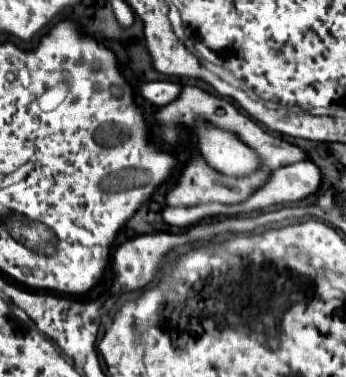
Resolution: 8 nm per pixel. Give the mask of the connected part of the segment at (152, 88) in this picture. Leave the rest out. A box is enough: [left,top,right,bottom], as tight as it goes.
[137,79,181,105]

